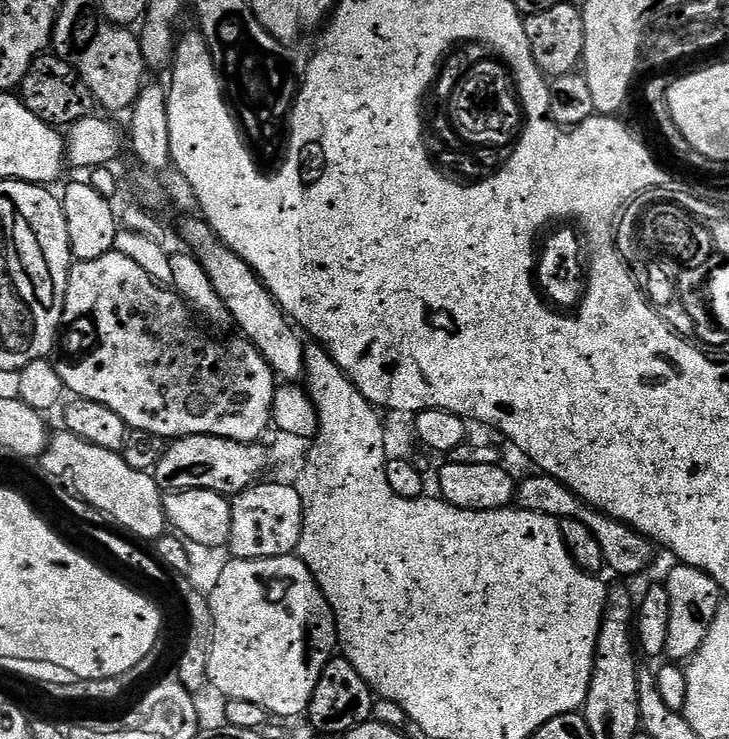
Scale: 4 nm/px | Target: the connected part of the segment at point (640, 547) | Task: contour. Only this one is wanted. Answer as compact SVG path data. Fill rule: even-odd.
M535 475L526 477L524 481L521 479L517 483L515 507L530 510L534 514L546 514L559 521L583 522L590 530L590 534L594 534L594 538L598 541L598 547L602 550L607 567L613 568L620 576L636 576L651 566L657 549L648 537L641 532L635 532L628 524L606 515L593 504L587 504L582 498L578 498L578 494L571 492L565 484L558 482L552 476Z

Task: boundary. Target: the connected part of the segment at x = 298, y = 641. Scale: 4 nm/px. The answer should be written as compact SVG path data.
M299 556L229 561L217 574L212 593L206 596L211 612L207 683L213 684L228 700L254 702L254 706L262 706L273 717L303 717L326 662L338 648L334 614Z

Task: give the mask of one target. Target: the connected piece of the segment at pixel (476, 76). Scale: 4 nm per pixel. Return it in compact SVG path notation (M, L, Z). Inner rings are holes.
M474 43L449 49L429 77L426 96L430 96L432 118L432 132L427 133L426 147L435 159L441 157L448 163L440 168L444 176L454 181L475 182L504 165L522 131L522 109L508 65L492 49Z

